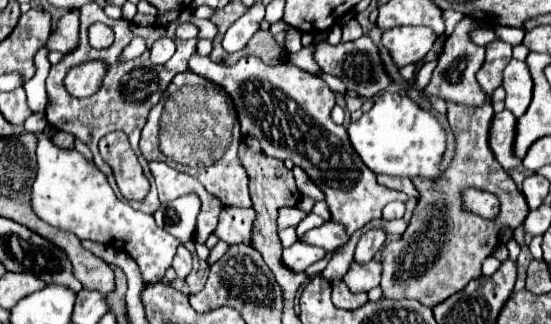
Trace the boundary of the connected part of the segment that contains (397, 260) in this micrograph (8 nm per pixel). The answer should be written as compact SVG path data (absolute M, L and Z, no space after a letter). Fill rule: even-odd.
M447 102L447 118L455 132L457 156L445 170L443 180L421 182L417 178L415 186L421 192L421 198L417 202L409 228L399 240L387 242L381 252L383 298L419 300L427 308L435 308L455 292L463 290L471 280L479 278L481 262L491 256L499 244L497 230L501 228L501 224L517 228L529 214L523 194L517 190L515 182L507 176L501 164L497 164L493 152L489 150L487 136L489 122L493 118L491 102L485 102L483 106L463 106ZM467 186L497 194L501 202L497 222L485 222L483 218L465 214L461 210L461 190L465 190Z

